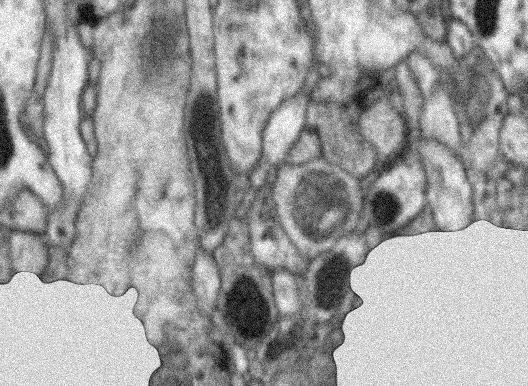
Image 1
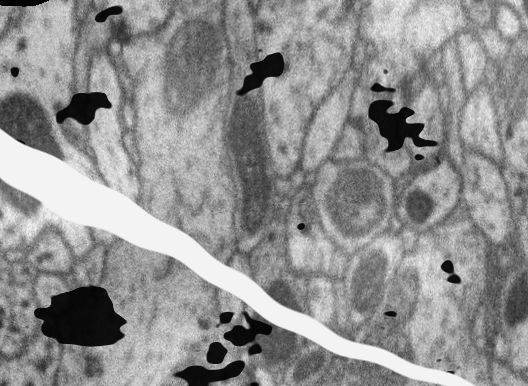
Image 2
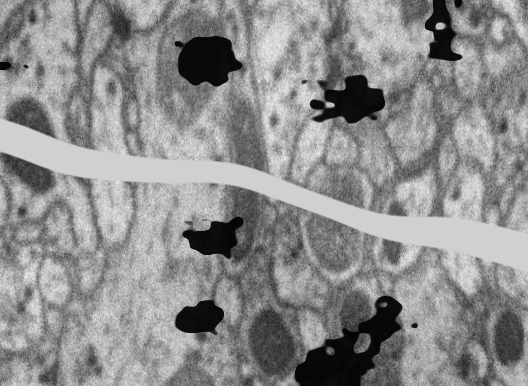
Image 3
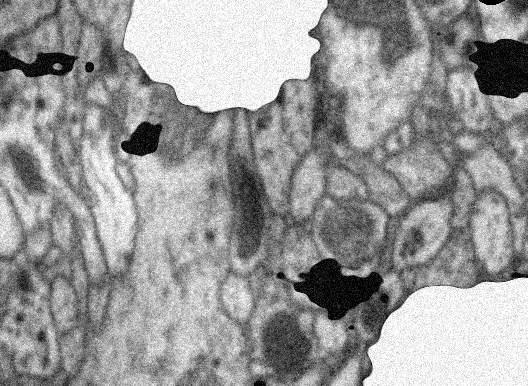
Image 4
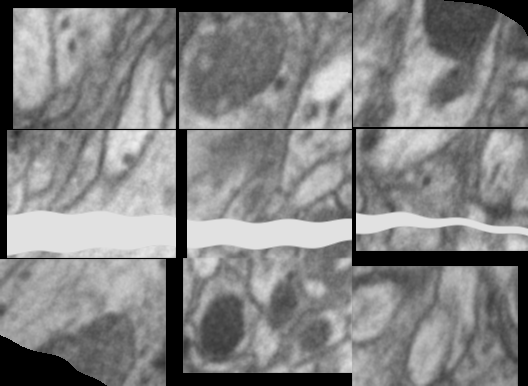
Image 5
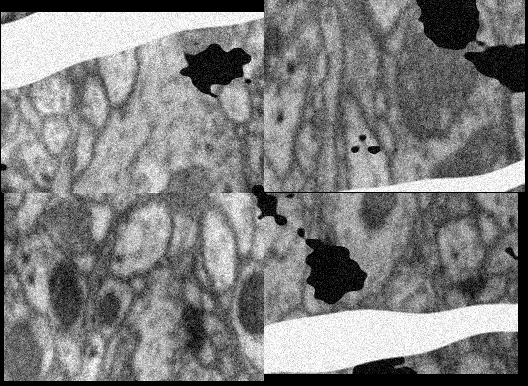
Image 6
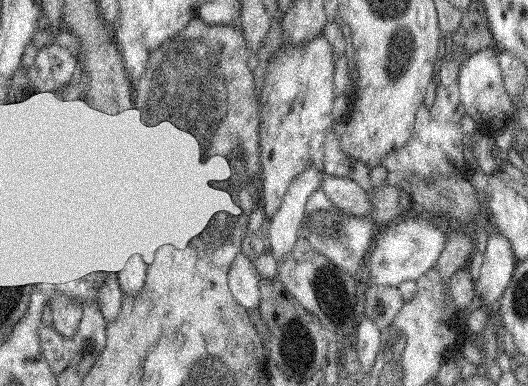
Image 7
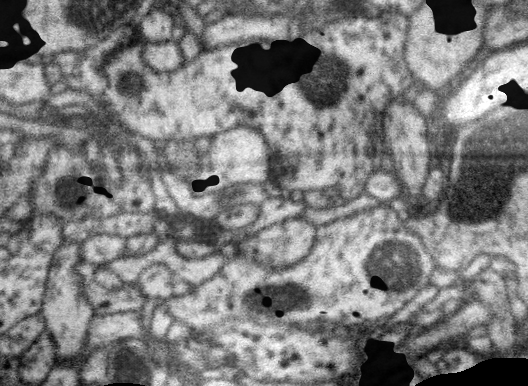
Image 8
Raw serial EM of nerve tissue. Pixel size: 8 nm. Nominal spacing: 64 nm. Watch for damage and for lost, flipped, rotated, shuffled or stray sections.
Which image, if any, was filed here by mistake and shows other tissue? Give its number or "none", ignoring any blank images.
8

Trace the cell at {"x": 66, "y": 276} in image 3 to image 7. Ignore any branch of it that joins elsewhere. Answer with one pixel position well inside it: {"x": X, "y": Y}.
{"x": 69, "y": 315}

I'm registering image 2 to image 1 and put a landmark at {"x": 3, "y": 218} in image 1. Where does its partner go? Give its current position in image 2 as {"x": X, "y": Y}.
{"x": 31, "y": 261}

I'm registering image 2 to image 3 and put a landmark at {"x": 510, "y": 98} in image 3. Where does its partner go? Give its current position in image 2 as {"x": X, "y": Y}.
{"x": 516, "y": 99}

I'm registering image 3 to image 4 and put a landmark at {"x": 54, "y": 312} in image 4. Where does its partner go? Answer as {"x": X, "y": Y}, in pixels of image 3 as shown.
{"x": 41, "y": 290}

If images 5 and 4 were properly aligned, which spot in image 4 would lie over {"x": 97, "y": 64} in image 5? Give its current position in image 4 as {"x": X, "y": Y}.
{"x": 50, "y": 182}

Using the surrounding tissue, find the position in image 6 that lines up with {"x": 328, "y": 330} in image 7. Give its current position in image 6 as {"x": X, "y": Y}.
{"x": 56, "y": 338}

